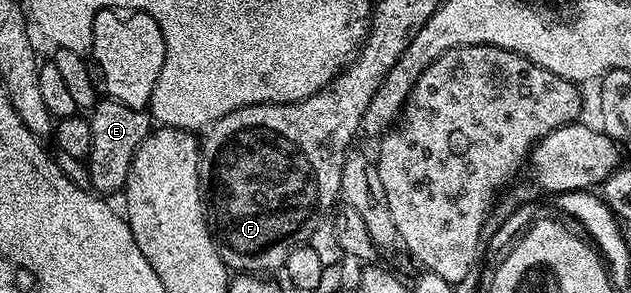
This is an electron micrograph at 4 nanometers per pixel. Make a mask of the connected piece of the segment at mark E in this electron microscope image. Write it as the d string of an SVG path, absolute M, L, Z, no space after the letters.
M110 97L100 98L95 106L90 108L89 118L93 129L93 149L89 149L85 160L85 175L88 180L91 178L92 184L90 183L90 186L100 196L111 197L114 191L122 192L126 188L131 162L141 145L141 141L145 141L151 134L153 120L146 110L129 109L129 105L121 105L116 99Z

